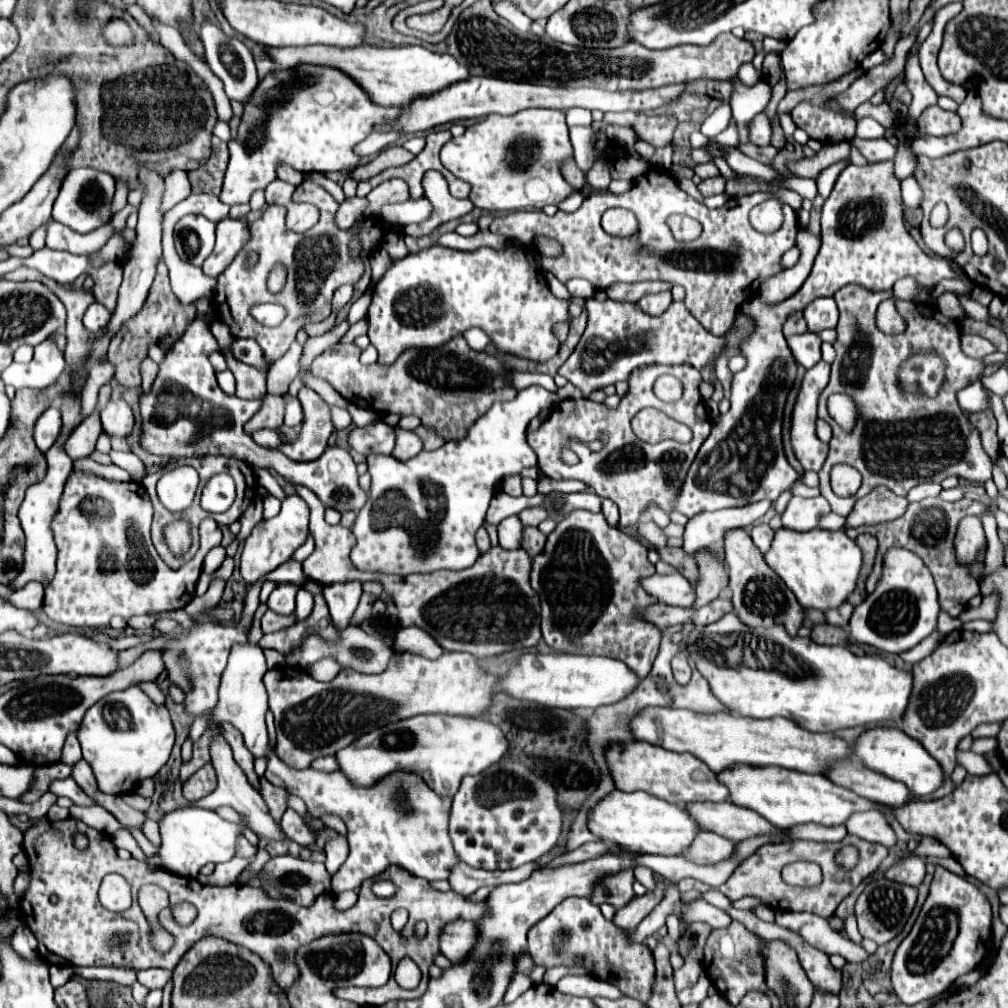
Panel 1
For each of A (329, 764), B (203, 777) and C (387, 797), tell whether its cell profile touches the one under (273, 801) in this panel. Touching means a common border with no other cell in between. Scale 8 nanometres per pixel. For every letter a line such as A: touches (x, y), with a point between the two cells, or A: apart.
A: apart
B: apart
C: touches (276, 784)

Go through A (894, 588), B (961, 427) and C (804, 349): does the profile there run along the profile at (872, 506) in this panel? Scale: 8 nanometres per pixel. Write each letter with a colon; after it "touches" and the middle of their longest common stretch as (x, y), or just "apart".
A: apart
B: touches (871, 491)
C: apart

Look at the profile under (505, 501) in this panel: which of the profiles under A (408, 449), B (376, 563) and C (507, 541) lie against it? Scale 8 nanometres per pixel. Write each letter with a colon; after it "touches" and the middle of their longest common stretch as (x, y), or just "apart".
A: apart
B: touches (487, 507)
C: touches (506, 518)

